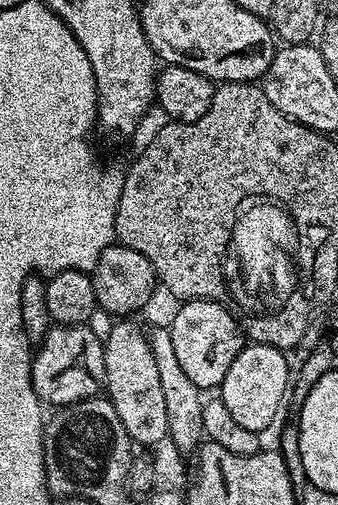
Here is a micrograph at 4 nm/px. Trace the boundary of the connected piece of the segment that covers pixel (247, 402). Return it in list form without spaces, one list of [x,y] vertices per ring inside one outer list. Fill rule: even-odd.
[[[248,343],[233,358],[229,374],[225,374],[221,385],[221,399],[229,406],[229,414],[240,426],[263,434],[275,420],[275,415],[284,407],[289,392],[289,372],[287,360],[282,351],[268,344]]]

